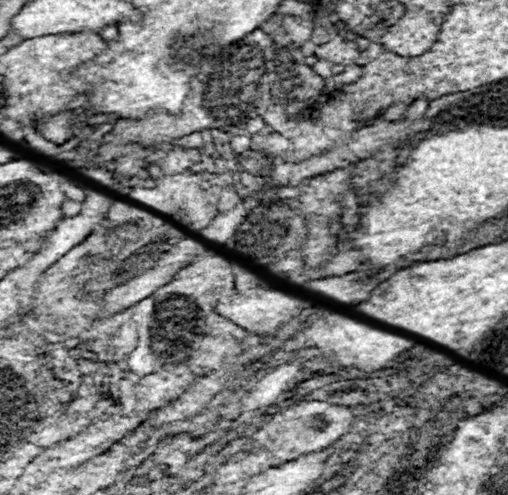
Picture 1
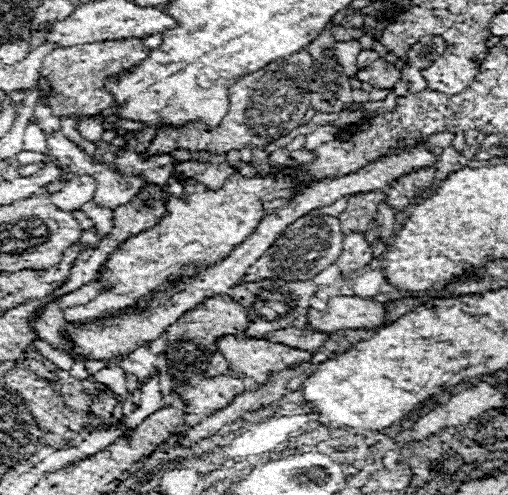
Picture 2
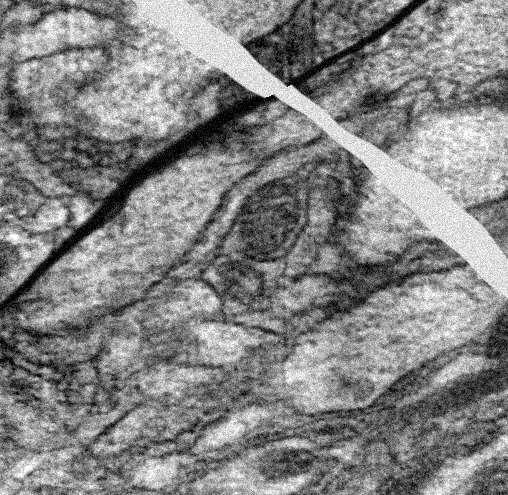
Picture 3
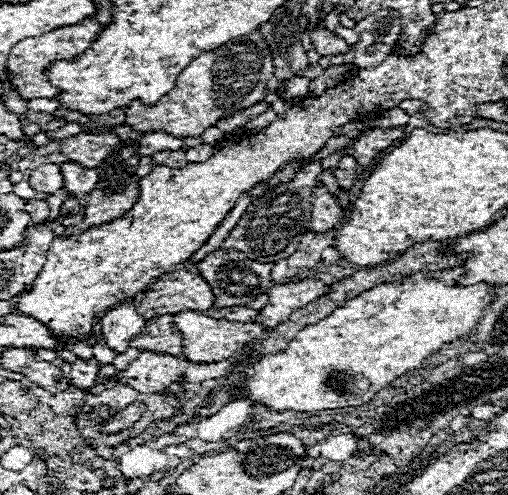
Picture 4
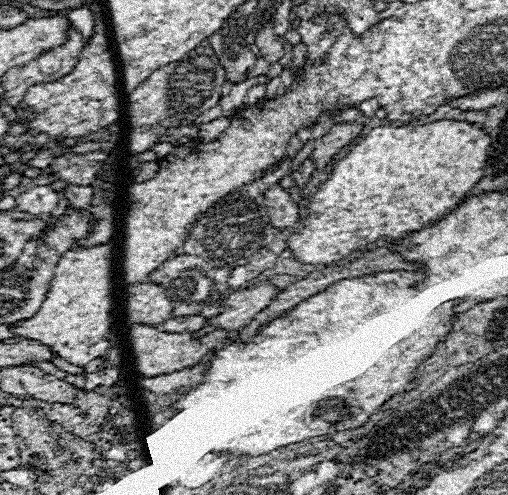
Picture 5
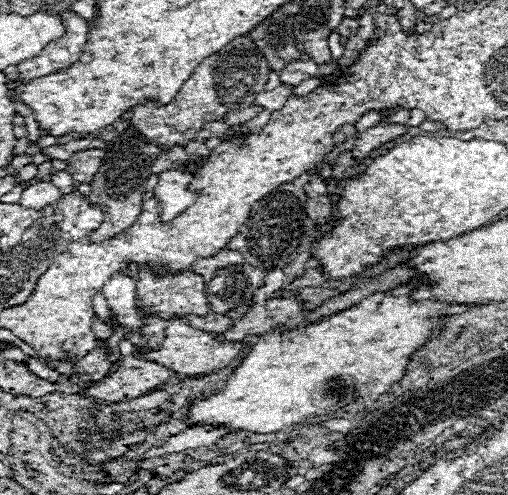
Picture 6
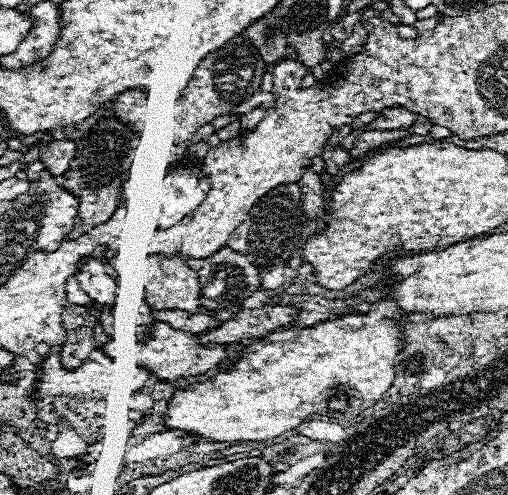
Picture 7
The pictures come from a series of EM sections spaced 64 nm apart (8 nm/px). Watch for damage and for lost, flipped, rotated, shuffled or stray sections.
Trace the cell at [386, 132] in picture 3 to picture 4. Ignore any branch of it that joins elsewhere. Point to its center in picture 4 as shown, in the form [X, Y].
[371, 145]

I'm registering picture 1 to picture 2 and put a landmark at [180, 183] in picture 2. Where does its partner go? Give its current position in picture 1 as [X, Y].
[144, 169]

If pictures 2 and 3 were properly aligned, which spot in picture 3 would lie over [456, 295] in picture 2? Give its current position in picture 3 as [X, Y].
[424, 270]

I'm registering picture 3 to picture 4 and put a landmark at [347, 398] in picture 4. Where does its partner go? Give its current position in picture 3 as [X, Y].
[351, 401]

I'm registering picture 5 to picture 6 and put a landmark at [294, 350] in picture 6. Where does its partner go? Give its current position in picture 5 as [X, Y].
[260, 339]

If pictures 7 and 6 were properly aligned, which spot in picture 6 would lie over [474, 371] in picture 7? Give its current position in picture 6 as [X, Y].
[484, 363]

